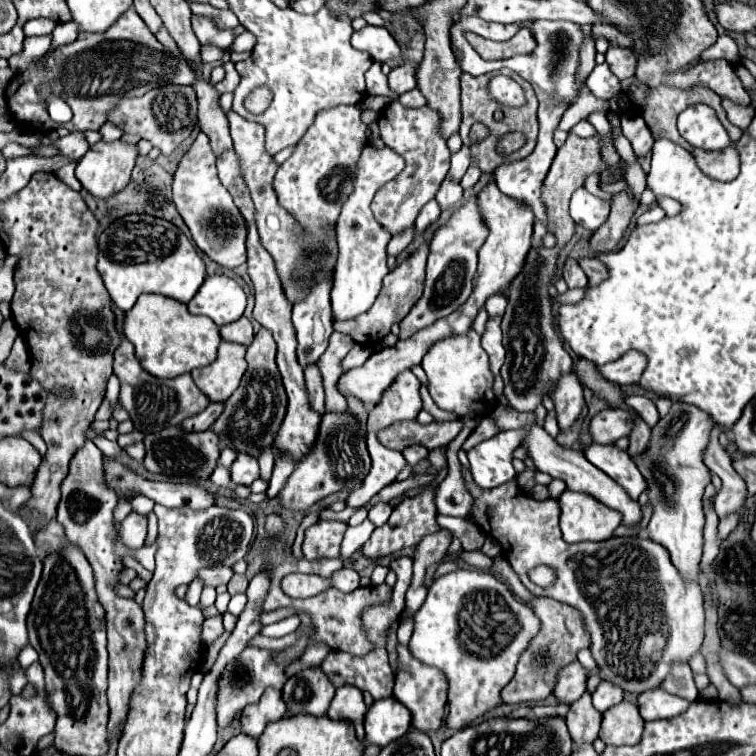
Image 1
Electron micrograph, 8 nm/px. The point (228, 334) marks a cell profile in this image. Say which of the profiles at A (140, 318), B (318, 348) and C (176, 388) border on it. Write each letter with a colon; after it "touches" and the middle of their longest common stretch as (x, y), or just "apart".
A: touches (219, 334)
B: apart
C: apart

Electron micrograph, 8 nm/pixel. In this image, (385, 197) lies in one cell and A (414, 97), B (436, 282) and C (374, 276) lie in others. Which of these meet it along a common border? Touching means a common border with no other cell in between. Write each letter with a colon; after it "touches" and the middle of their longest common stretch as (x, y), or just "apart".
A: touches (410, 106)
B: apart
C: touches (383, 185)

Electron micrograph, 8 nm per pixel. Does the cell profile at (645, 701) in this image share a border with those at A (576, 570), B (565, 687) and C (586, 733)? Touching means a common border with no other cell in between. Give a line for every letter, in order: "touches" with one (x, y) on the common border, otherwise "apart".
A: touches (647, 689)
B: apart
C: apart

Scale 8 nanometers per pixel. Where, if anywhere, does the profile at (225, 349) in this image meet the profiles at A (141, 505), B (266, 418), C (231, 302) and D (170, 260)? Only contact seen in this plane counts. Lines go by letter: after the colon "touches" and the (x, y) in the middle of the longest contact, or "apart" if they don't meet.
A: apart
B: touches (241, 378)
C: apart
D: apart

